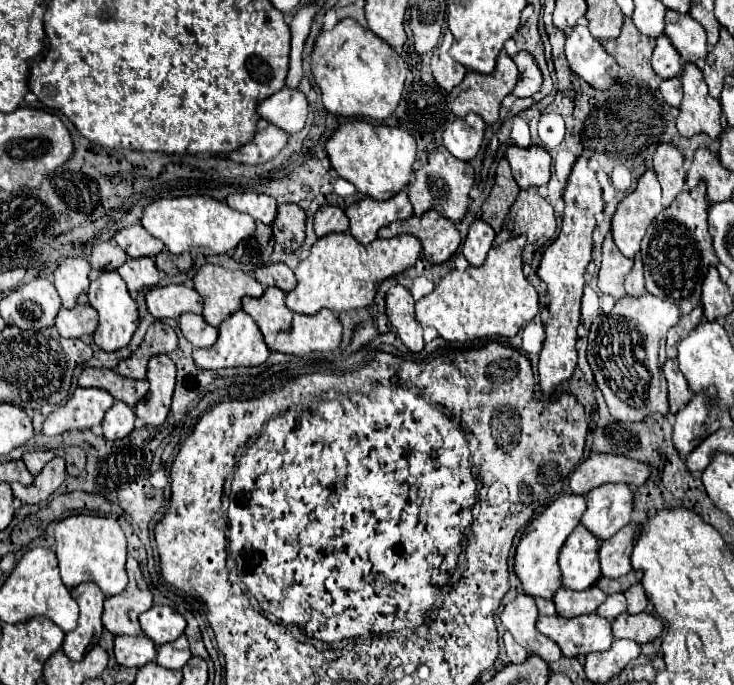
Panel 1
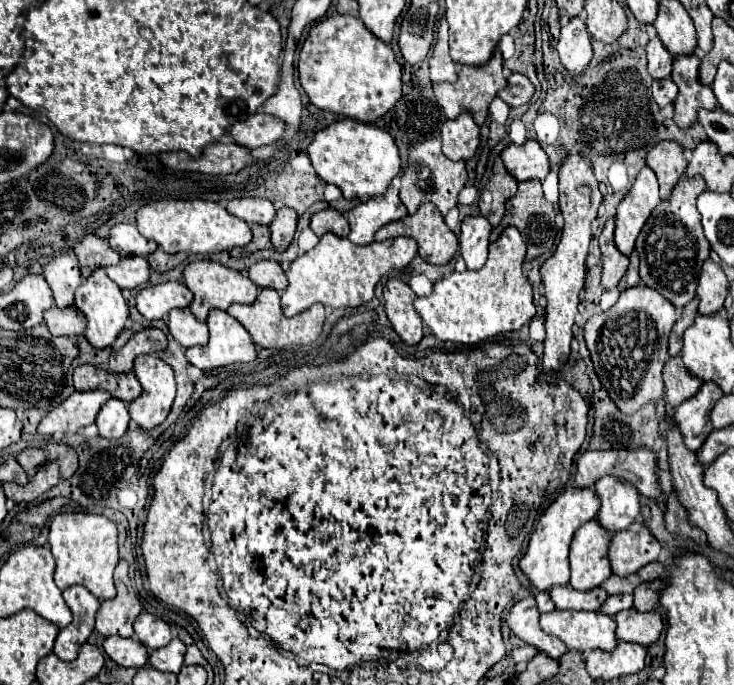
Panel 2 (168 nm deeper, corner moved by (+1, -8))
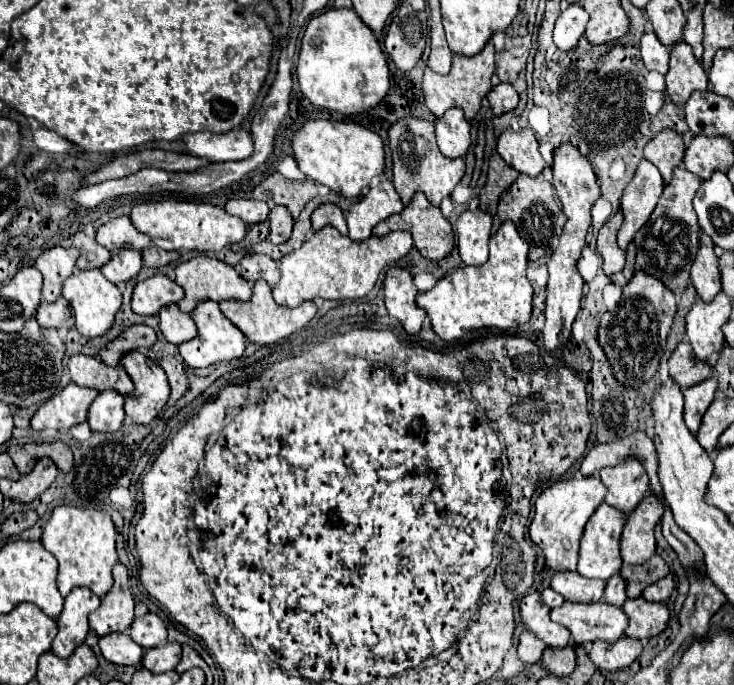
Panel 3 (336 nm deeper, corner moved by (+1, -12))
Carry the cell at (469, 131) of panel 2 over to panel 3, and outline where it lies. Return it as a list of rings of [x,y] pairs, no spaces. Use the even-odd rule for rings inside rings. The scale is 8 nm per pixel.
[[[451,108],[443,118],[435,122],[437,146],[447,158],[465,156],[471,146],[471,126],[465,120],[461,108]]]

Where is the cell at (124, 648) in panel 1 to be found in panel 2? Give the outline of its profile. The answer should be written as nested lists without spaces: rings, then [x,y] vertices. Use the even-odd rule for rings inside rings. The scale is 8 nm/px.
[[[109,636],[103,642],[103,650],[107,656],[125,668],[143,668],[147,664],[147,648],[135,638],[123,638],[123,636]]]

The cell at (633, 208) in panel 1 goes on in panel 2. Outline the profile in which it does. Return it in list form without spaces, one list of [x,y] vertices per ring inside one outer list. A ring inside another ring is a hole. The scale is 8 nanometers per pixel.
[[[645,166],[637,178],[627,196],[621,200],[617,208],[617,228],[615,228],[615,244],[619,252],[625,256],[631,254],[637,234],[641,232],[645,220],[653,212],[653,208],[659,204],[659,184],[655,172]]]

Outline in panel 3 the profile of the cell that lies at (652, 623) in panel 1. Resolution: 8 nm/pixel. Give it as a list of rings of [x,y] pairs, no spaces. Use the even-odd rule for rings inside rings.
[[[635,598],[623,604],[623,612],[629,618],[625,636],[637,638],[637,640],[649,640],[661,634],[669,622],[669,608],[663,602],[653,604],[643,598]]]

